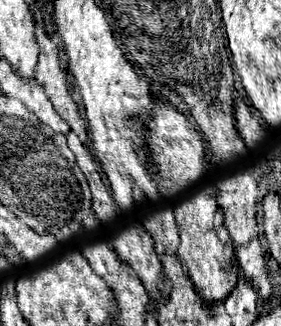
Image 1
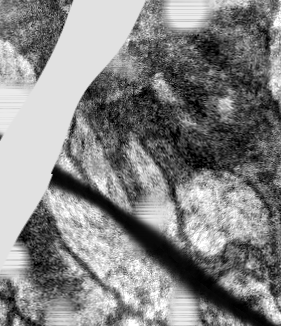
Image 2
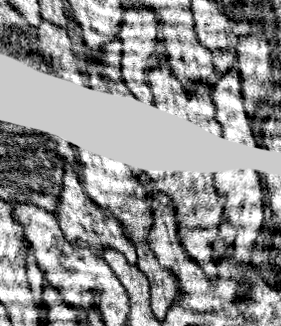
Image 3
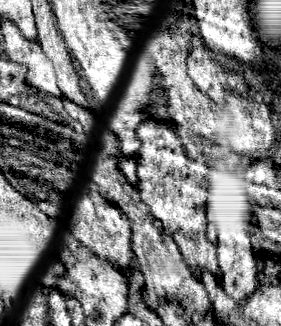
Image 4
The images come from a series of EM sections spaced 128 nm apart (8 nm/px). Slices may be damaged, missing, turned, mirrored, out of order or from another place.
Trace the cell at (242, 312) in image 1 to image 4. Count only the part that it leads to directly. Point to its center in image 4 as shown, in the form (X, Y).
(235, 251)

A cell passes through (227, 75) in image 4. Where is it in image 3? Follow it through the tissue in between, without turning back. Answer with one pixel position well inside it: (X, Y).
(217, 32)

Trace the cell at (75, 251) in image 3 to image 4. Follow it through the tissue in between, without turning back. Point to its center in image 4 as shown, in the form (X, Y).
(95, 282)

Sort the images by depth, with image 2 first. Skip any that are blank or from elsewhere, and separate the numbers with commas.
2, 1, 4, 3

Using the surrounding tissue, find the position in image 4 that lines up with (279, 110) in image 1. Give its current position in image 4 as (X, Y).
(244, 72)

